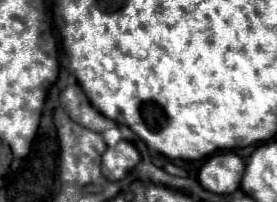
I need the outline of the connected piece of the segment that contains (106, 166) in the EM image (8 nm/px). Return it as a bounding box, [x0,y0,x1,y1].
[101,141,141,181]

